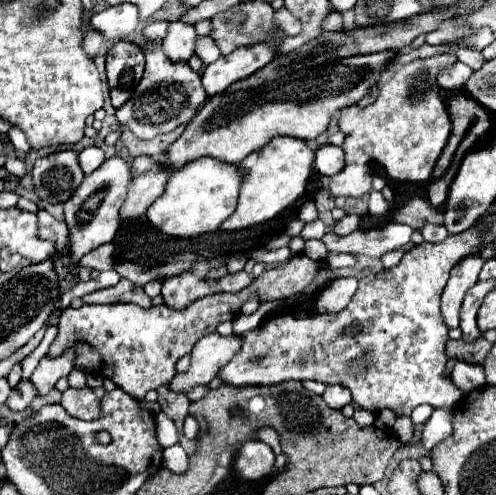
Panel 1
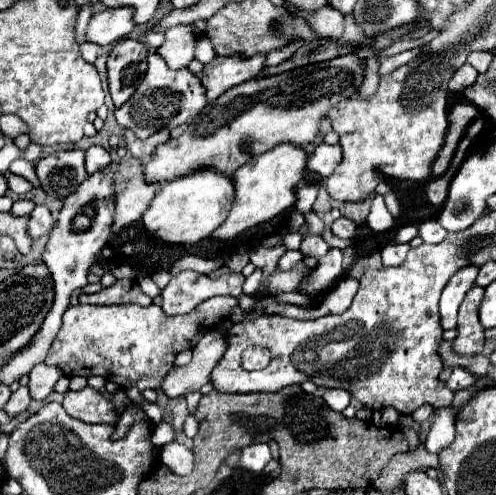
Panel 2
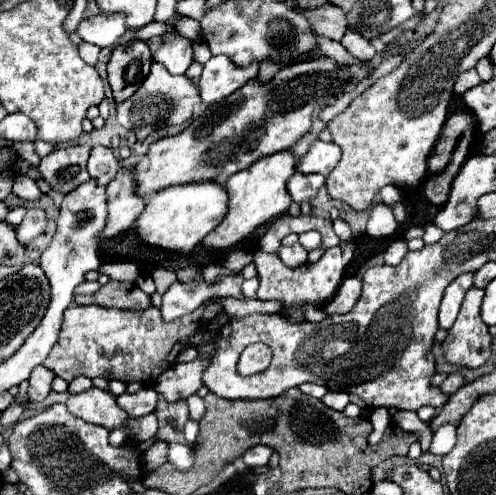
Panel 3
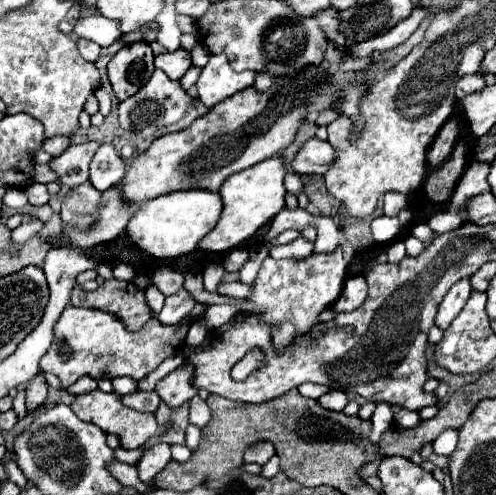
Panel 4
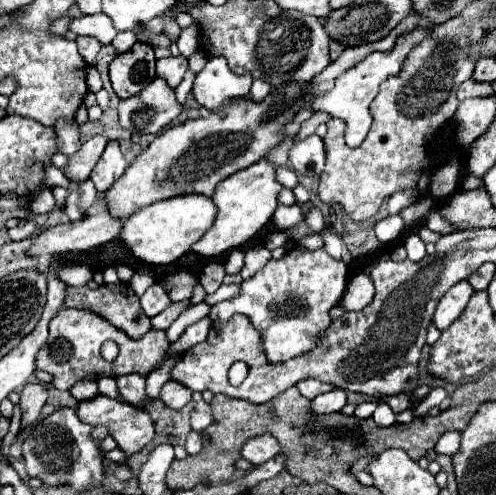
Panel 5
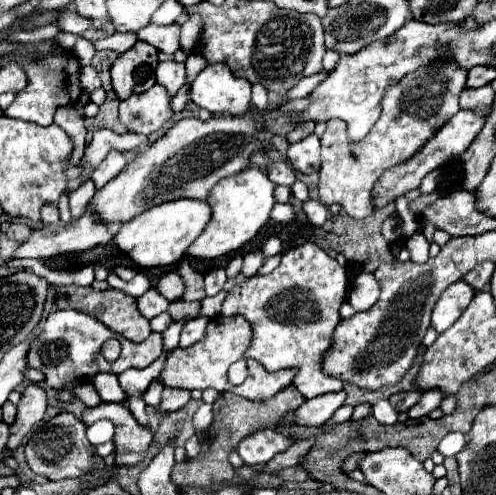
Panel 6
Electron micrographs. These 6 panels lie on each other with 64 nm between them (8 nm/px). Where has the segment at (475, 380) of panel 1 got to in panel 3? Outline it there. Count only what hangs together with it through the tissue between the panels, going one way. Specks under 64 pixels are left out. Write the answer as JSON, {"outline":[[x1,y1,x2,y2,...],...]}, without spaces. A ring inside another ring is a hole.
{"outline":[[450,374,444,382,442,382,442,386,440,386,440,390,442,392,446,392,446,394,454,394,458,388,462,388,466,382,464,382,464,376,462,374]]}

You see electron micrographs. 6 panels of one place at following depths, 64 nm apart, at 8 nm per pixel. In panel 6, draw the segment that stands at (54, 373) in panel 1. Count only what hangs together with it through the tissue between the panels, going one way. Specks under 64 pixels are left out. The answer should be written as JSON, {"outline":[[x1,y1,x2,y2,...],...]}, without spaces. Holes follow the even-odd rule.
{"outline":[[38,384,26,386,26,390,22,392,22,400,18,404,16,422,10,428,10,438,8,438,10,450,22,444,22,438,32,430,34,424,38,424,44,418,44,412,46,412,46,390]]}

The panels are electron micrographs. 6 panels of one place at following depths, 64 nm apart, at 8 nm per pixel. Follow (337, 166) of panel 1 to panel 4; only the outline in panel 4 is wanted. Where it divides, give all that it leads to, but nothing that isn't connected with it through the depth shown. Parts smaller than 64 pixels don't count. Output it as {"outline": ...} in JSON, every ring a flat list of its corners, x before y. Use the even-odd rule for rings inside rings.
{"outline":[[312,138,296,154,296,158,292,162,292,170,298,174,304,174,304,176,308,176,308,174,322,176,328,168,332,168,334,160,336,160,336,150,332,148,332,144]]}

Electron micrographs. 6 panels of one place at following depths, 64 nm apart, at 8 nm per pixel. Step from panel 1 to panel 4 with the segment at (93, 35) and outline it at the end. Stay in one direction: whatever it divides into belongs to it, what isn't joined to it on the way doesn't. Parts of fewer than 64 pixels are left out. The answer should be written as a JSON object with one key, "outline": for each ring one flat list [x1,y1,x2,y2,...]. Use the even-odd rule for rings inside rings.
{"outline":[[78,40,78,50,80,50,80,56,88,62,96,62,98,60,98,54,100,54,100,46,90,42,90,40]]}

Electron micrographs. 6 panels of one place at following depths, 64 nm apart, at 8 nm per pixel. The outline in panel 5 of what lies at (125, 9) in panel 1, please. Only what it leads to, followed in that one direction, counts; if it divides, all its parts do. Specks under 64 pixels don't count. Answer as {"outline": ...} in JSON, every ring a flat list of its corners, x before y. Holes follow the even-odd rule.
{"outline":[[104,14,74,18,72,24,70,24,70,30,80,34,80,36,92,36,100,44,110,44,118,34,112,20,108,20,108,16,104,16]]}

